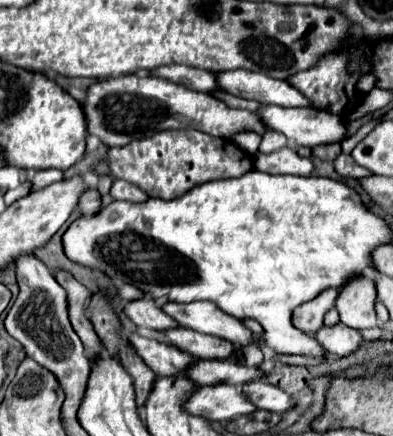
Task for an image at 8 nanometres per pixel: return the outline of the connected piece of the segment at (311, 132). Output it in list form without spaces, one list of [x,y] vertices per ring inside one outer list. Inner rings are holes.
[[[261,106],[257,110],[261,122],[271,130],[285,134],[299,146],[317,146],[341,142],[345,134],[343,120],[317,112],[313,108],[283,108],[283,106]]]

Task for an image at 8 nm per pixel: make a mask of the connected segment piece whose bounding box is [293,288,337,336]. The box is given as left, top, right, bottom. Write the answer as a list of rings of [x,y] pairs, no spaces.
[[[327,288],[325,292],[321,292],[313,300],[297,306],[293,312],[293,324],[313,336],[323,326],[323,314],[333,306],[335,298],[337,298],[337,290]]]

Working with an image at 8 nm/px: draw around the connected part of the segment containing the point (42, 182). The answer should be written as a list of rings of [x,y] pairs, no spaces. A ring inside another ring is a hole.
[[[39,170],[35,172],[35,178],[33,178],[33,190],[39,190],[39,188],[45,188],[57,180],[63,178],[63,172],[61,170]]]

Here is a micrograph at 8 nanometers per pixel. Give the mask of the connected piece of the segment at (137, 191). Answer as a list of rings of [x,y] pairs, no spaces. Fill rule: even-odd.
[[[119,178],[113,180],[113,186],[111,186],[109,194],[113,196],[113,200],[131,200],[131,202],[147,200],[147,194],[141,192],[141,188],[129,184],[127,180],[119,180]]]

